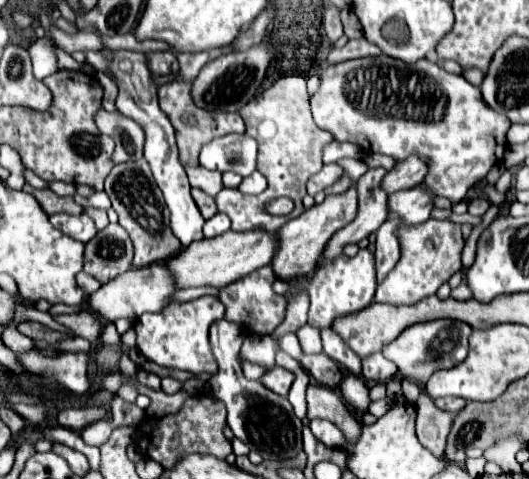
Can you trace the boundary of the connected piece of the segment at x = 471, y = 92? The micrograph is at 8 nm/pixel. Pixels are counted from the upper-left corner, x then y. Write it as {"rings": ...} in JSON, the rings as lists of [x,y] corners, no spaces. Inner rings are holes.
{"rings":[[[386,55],[350,59],[328,65],[326,69],[322,69],[320,77],[322,85],[310,99],[312,115],[320,129],[330,131],[336,141],[352,141],[370,153],[390,155],[396,161],[402,161],[410,155],[426,159],[428,173],[424,177],[424,183],[430,185],[436,195],[442,195],[452,203],[462,201],[468,189],[472,189],[478,179],[486,177],[486,173],[504,159],[506,131],[510,127],[508,117],[490,109],[484,103],[478,87],[470,85],[460,75],[444,71],[440,65],[428,59],[420,59],[412,65]]]}

